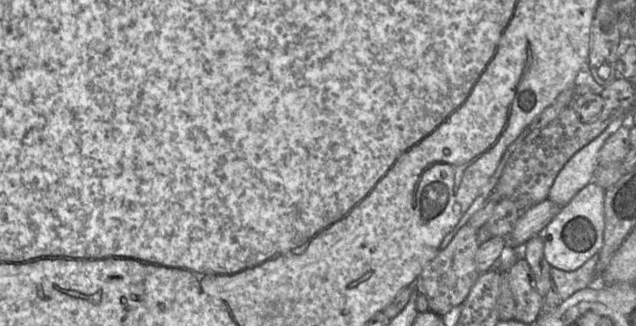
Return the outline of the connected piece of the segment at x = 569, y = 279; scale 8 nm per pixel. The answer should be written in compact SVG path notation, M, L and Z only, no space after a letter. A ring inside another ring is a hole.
M599 253L594 254L581 267L574 271L563 271L550 268L552 283L556 286L560 298L564 301L577 291L583 290L593 284L595 280L595 267L599 260Z

